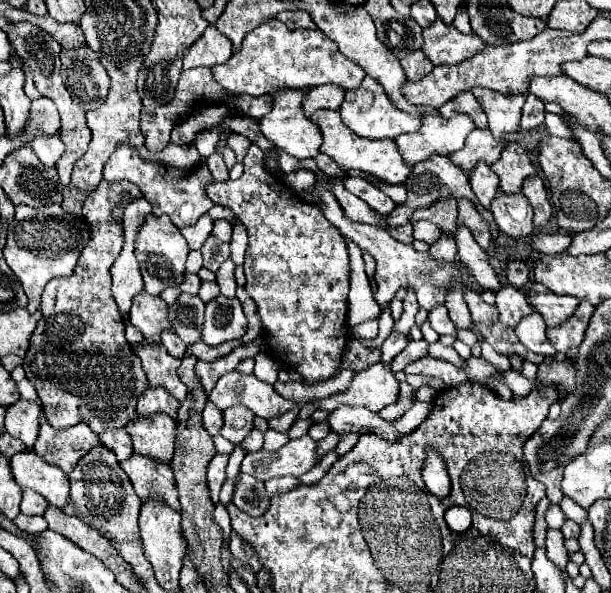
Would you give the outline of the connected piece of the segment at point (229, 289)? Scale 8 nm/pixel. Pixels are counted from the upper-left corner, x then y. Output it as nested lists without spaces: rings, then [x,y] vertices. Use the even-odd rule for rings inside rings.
[[[227,259],[227,261],[219,267],[219,271],[217,271],[217,285],[221,287],[221,293],[223,293],[225,297],[235,297],[235,287],[237,287],[237,283],[235,283],[235,277],[233,277],[233,269],[235,269],[235,263],[233,263],[231,259]]]

